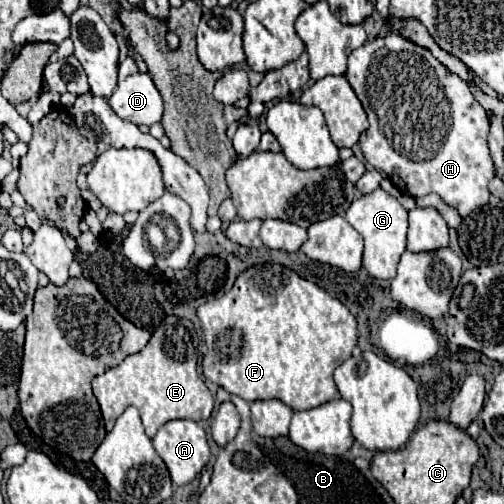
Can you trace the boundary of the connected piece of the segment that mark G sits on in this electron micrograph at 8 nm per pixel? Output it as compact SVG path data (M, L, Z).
M376 188L370 194L362 194L360 198L356 198L348 212L344 214L346 222L358 230L364 238L364 258L362 258L362 266L366 268L366 272L374 278L382 278L382 280L390 280L394 278L396 266L400 262L402 252L406 250L406 230L408 230L408 212L404 210L404 206L386 190Z

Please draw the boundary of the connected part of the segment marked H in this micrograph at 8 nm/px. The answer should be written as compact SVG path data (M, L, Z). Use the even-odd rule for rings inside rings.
M400 34L368 40L362 48L348 56L346 78L368 114L368 130L360 136L360 148L366 160L392 180L394 186L410 196L438 194L446 204L454 206L462 218L482 208L488 198L488 182L496 176L496 166L488 150L488 114L474 100L466 82L440 64L428 48L422 48Z

